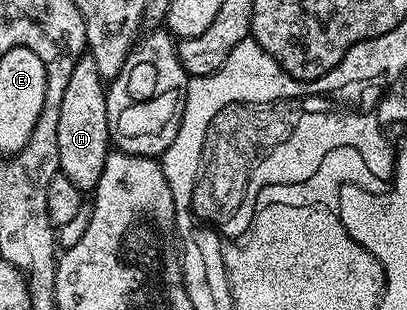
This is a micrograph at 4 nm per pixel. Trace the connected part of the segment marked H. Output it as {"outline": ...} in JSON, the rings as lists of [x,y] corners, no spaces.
{"outline":[[[84,53],[73,65],[73,75],[69,77],[69,85],[65,85],[65,97],[61,97],[61,117],[57,121],[59,171],[73,181],[79,191],[94,192],[101,169],[105,169],[110,143],[105,80],[97,73],[97,61],[93,61],[91,54]]]}

